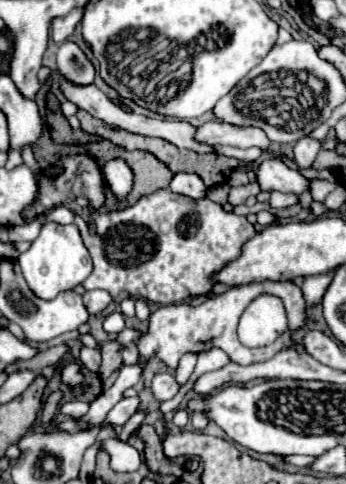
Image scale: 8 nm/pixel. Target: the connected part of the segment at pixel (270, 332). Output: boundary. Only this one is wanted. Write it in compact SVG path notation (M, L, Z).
M260 295L246 307L238 325L238 337L246 347L264 347L282 335L286 325L282 301L272 295Z

